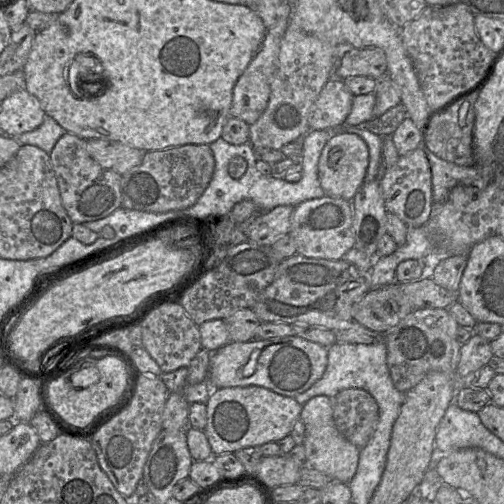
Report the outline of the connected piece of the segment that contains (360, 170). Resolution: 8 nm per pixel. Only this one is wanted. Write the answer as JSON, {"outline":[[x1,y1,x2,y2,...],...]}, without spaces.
{"outline":[[334,132,324,146,318,161,318,176,326,195,351,201,363,184,369,163,369,150,358,135]]}

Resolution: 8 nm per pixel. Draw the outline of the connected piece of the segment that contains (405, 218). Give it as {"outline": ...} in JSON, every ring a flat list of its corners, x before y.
{"outline":[[420,147,399,156,397,162,380,179,380,188,387,212,399,217,407,227,420,227,427,223,433,204,431,168]]}

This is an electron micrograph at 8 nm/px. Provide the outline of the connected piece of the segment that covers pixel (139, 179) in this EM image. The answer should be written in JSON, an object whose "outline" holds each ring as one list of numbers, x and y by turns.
{"outline":[[207,144,145,152,138,166,121,175,121,206,155,213,189,208,207,188,214,167,214,156]]}

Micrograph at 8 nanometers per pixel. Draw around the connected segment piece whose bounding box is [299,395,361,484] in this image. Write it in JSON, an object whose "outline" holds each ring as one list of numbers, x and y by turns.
{"outline":[[325,395,311,398,302,406,299,418,305,425,303,445,306,450,307,465,331,479,348,484,356,473,361,449,349,442,336,427,330,398]]}

